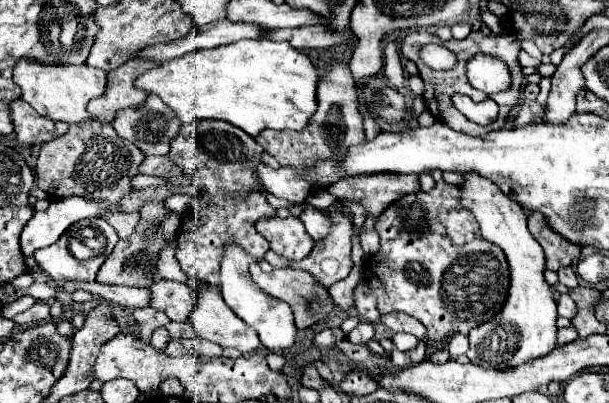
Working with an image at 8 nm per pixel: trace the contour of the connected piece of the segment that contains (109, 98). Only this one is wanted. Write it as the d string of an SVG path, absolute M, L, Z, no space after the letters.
M131 58L121 68L111 70L107 74L107 90L105 90L105 94L101 98L91 100L87 110L99 122L111 122L119 110L137 108L137 106L145 104L147 92L135 88L135 78L139 74L143 74L145 70L157 68L157 66L161 66L161 62Z

